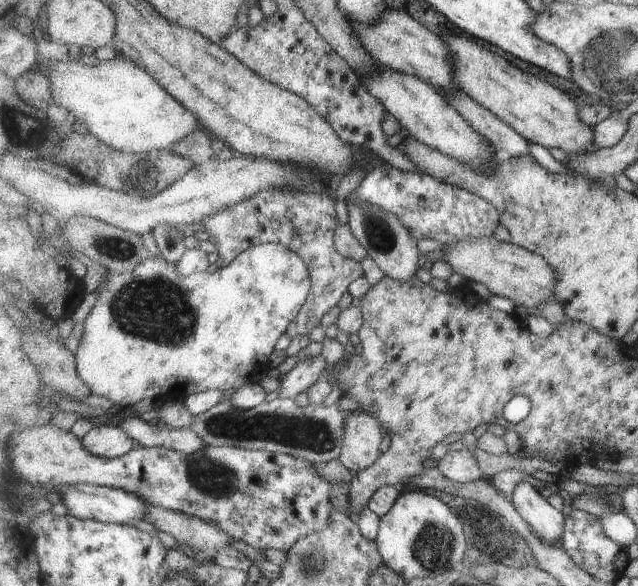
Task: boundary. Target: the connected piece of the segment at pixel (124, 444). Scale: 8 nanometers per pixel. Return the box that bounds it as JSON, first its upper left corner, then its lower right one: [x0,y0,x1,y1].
[82,421,137,458]

